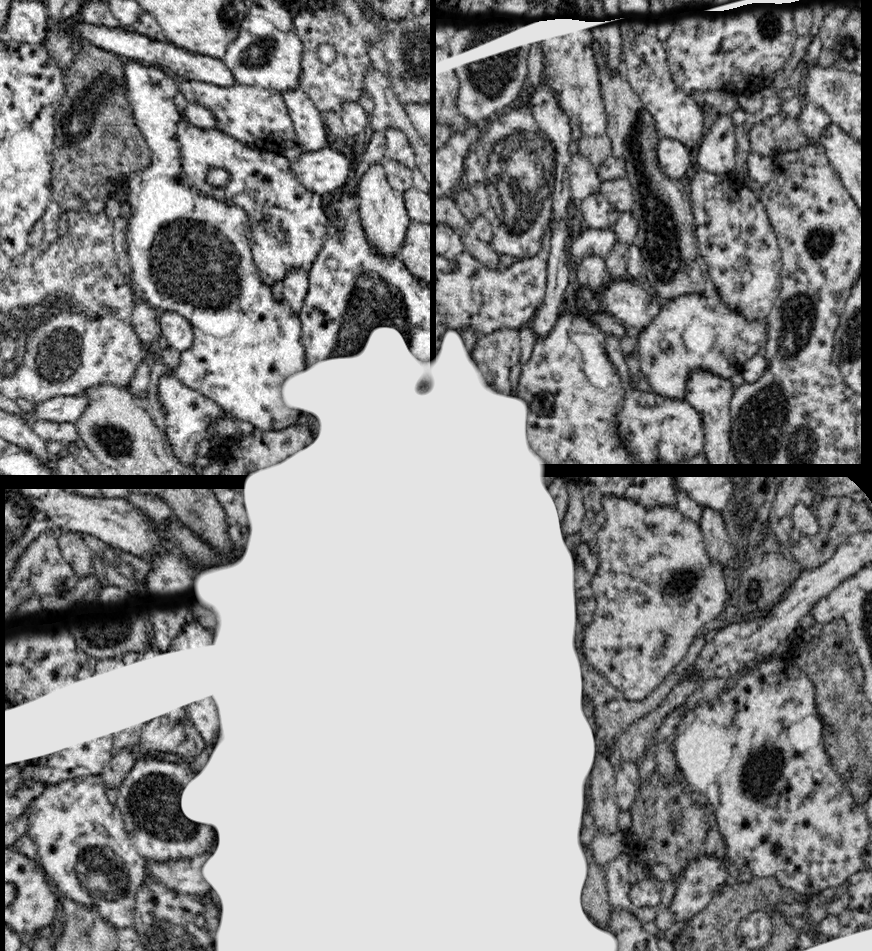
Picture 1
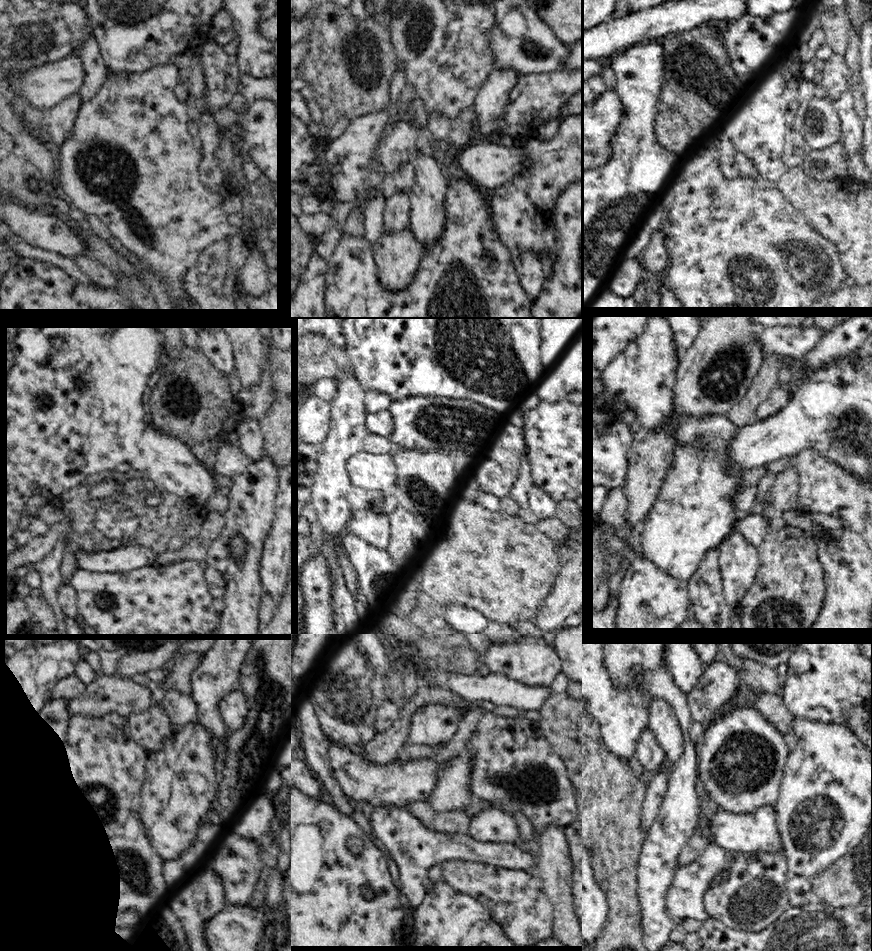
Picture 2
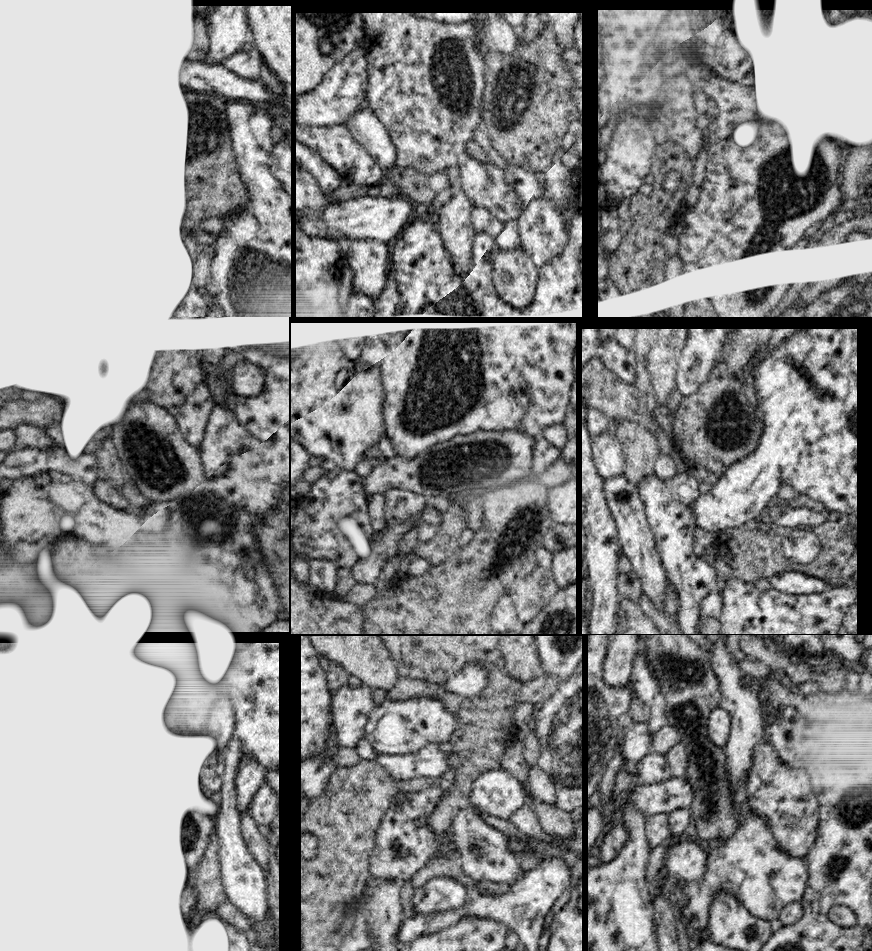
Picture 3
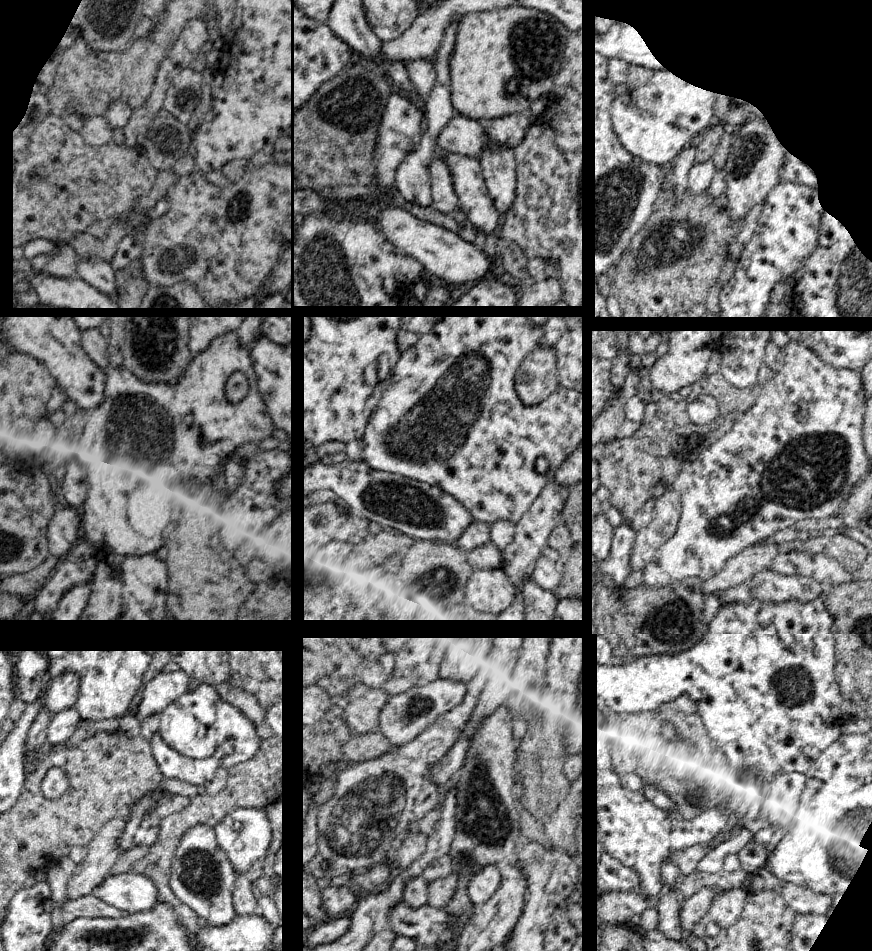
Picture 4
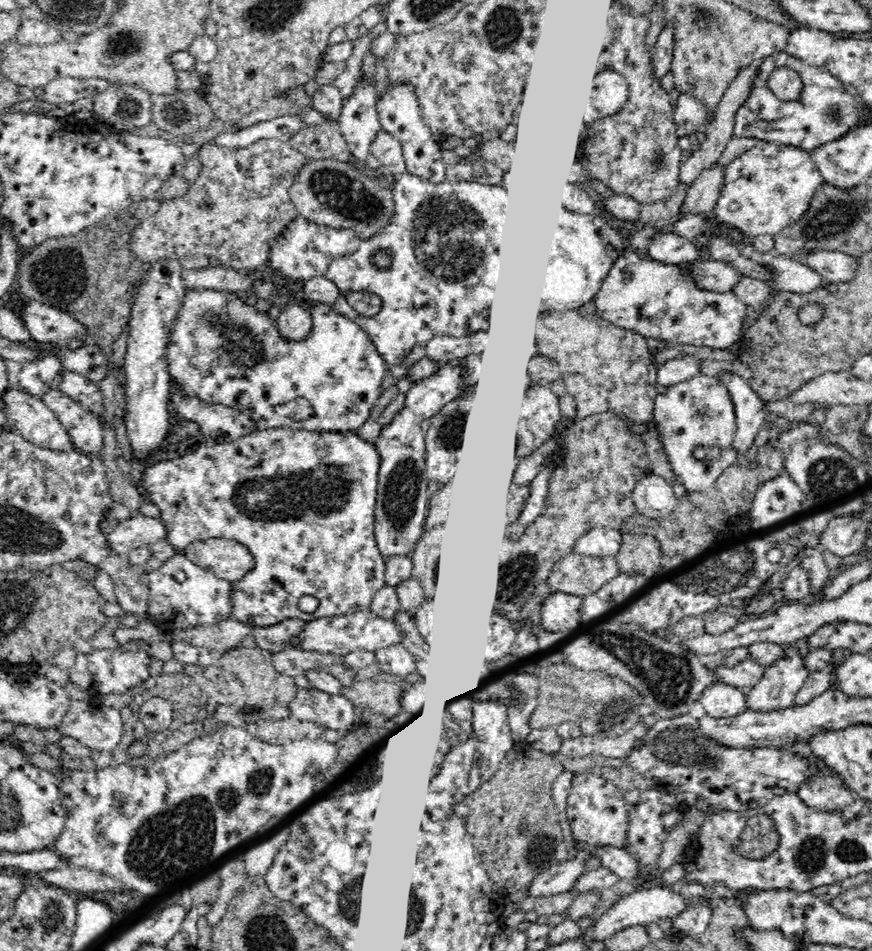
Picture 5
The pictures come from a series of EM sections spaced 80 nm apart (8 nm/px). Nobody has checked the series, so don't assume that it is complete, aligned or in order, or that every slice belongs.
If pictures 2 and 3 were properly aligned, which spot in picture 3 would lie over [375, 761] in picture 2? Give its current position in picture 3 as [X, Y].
[556, 824]

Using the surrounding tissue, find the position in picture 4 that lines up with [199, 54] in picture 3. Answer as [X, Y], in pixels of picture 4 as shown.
[391, 36]

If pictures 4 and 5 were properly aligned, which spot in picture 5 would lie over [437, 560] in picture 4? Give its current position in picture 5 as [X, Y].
[434, 554]

